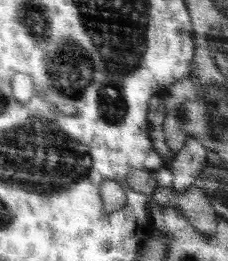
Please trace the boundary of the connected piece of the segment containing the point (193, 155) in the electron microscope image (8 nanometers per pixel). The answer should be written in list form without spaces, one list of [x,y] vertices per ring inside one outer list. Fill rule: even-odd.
[[[189,137],[186,144],[170,161],[170,171],[173,174],[171,188],[177,195],[194,185],[195,179],[205,170],[206,148],[195,137]]]

